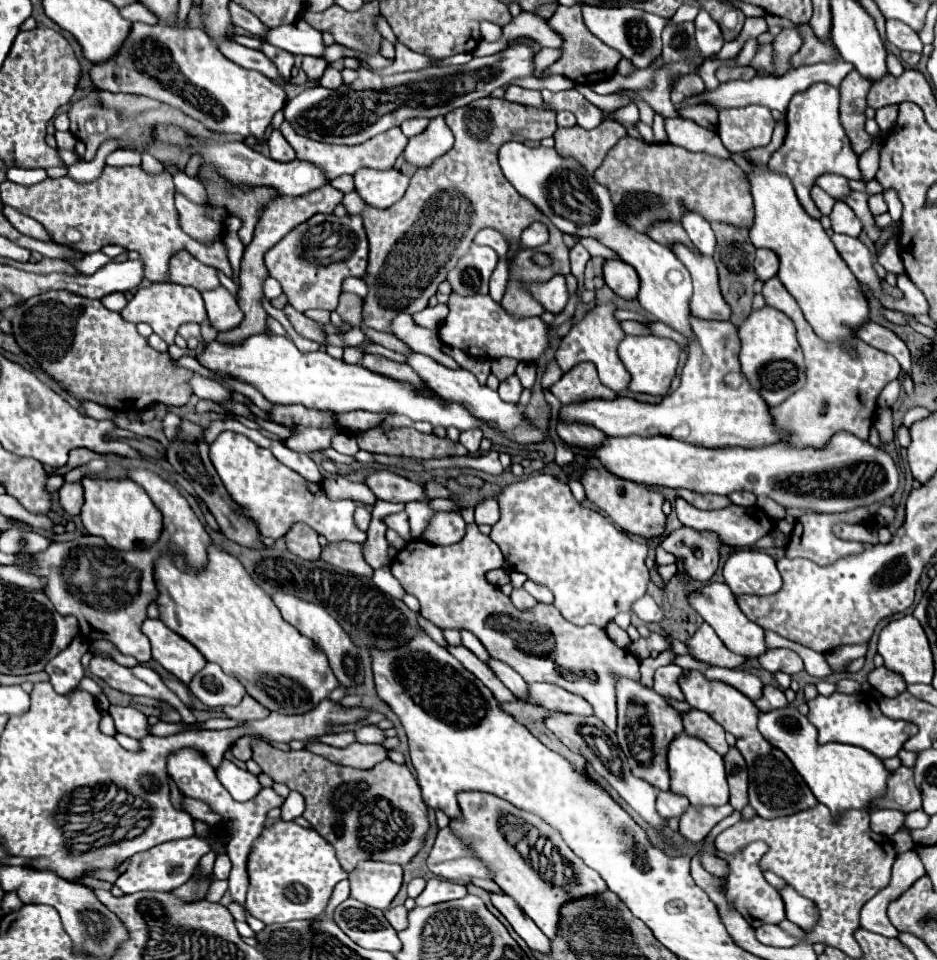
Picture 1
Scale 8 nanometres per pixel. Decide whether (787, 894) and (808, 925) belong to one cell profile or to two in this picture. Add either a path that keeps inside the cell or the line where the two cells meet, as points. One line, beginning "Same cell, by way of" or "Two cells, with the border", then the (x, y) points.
Same cell, by way of (794, 911)

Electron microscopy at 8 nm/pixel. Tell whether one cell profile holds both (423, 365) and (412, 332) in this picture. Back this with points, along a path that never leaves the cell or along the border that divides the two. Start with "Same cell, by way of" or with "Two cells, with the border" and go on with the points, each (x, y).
Two cells, with the border (391, 332), (398, 339), (413, 347), (414, 351), (418, 350), (423, 354), (429, 355), (438, 363), (450, 369), (456, 370), (460, 368)

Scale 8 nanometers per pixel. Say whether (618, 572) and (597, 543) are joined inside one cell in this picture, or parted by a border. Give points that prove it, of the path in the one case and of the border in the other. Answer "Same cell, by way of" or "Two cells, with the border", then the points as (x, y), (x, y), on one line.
Same cell, by way of (591, 551)

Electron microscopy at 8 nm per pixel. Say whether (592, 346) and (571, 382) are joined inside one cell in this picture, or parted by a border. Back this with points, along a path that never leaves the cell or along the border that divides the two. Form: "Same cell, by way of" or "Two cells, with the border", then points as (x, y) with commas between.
Two cells, with the border (564, 373), (570, 371), (570, 369), (578, 365), (578, 363), (592, 362), (597, 367), (600, 381), (606, 387), (609, 387), (613, 392), (617, 393)

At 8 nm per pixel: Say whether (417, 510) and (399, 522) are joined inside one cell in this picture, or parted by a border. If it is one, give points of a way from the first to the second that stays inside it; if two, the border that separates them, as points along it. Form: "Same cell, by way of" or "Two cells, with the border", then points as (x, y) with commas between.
Two cells, with the border (405, 511), (409, 517), (409, 524), (413, 540)

